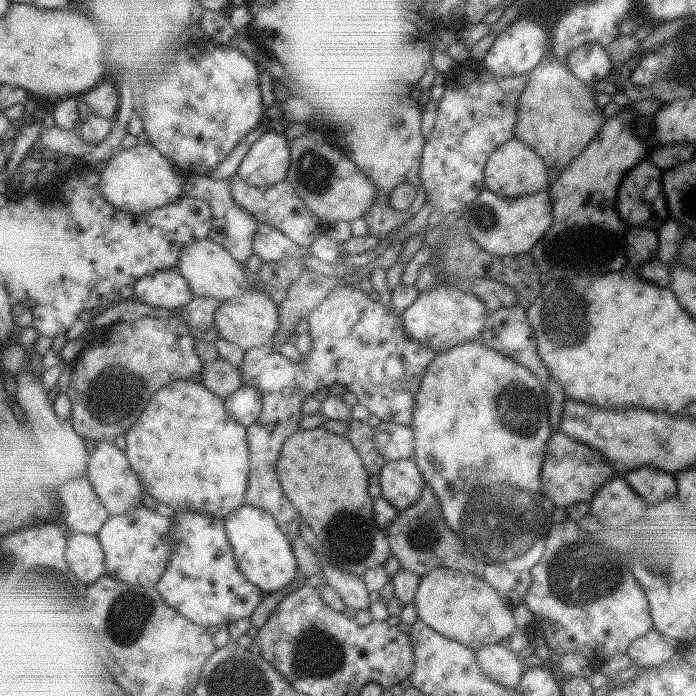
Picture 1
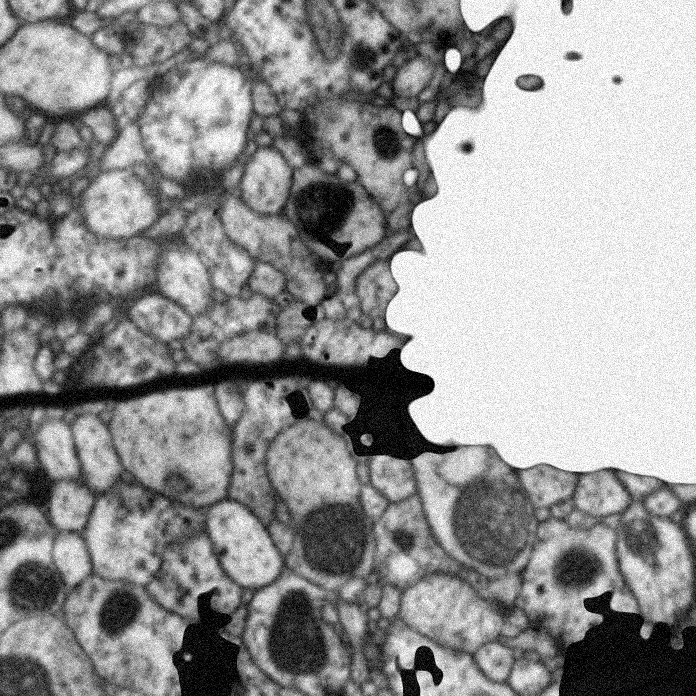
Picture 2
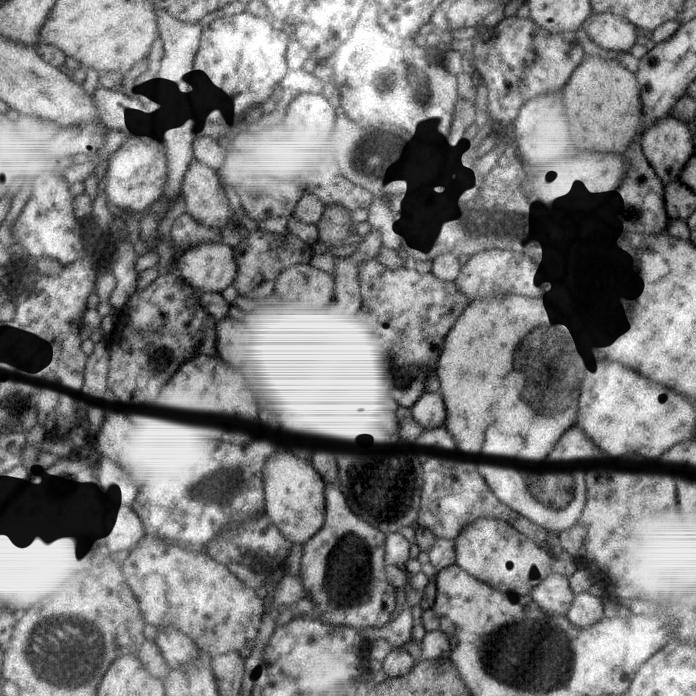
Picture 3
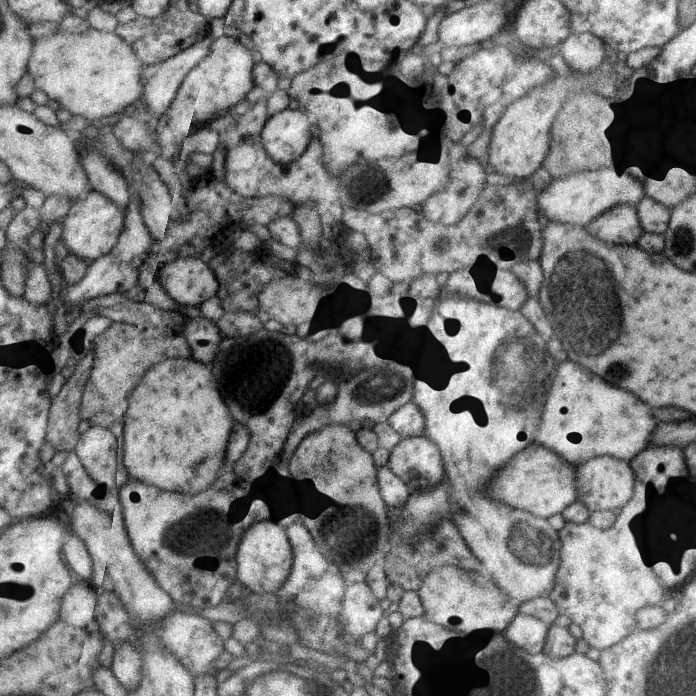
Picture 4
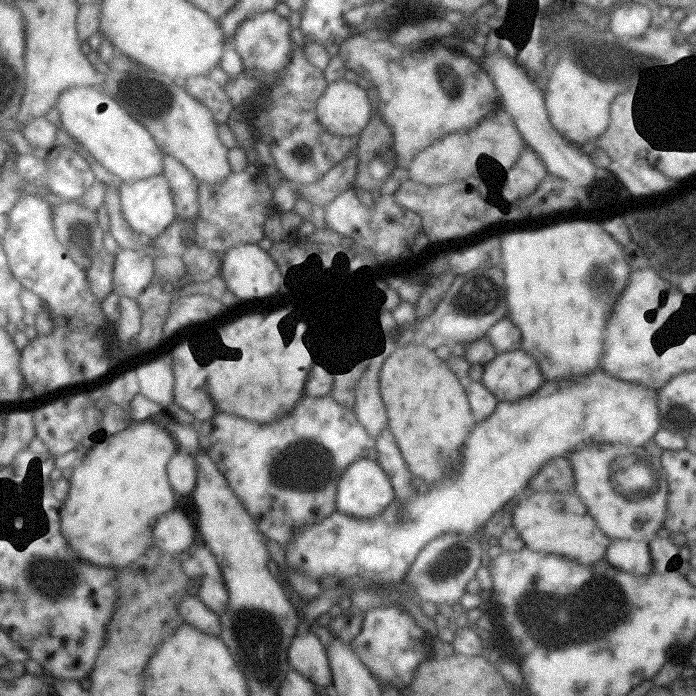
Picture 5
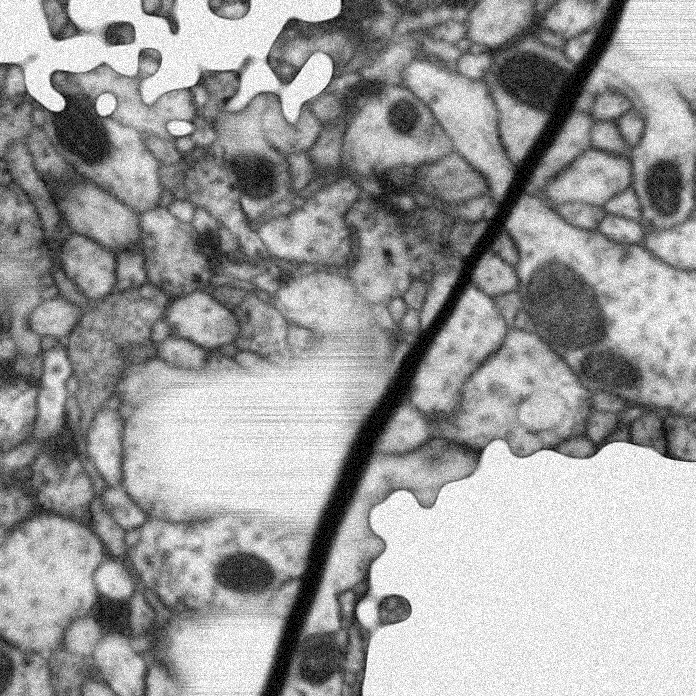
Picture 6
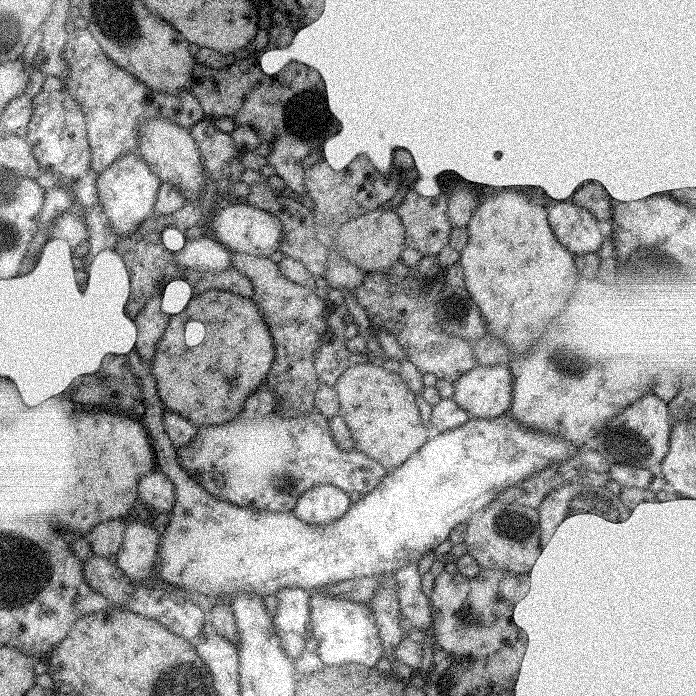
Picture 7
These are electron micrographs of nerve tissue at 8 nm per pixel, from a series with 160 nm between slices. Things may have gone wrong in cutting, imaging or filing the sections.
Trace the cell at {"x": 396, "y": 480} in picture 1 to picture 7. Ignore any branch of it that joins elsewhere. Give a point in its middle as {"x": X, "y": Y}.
{"x": 486, "y": 392}

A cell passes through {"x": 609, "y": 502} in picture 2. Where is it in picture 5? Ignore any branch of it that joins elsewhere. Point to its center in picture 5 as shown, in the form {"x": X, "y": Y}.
{"x": 690, "y": 404}

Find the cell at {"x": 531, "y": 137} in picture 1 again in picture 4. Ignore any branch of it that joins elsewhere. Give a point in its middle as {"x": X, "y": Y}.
{"x": 589, "y": 133}

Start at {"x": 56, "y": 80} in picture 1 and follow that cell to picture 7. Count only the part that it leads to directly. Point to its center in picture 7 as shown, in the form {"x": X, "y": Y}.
{"x": 205, "y": 5}

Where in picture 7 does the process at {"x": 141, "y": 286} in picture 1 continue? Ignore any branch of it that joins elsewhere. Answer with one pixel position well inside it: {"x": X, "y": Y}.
{"x": 247, "y": 229}

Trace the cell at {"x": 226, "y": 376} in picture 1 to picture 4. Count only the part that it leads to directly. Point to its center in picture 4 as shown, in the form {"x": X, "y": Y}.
{"x": 205, "y": 334}

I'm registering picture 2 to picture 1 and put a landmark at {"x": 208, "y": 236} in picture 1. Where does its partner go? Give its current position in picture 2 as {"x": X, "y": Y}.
{"x": 204, "y": 271}

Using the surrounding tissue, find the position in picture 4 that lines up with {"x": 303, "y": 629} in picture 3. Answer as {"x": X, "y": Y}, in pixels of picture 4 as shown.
{"x": 274, "y": 671}

